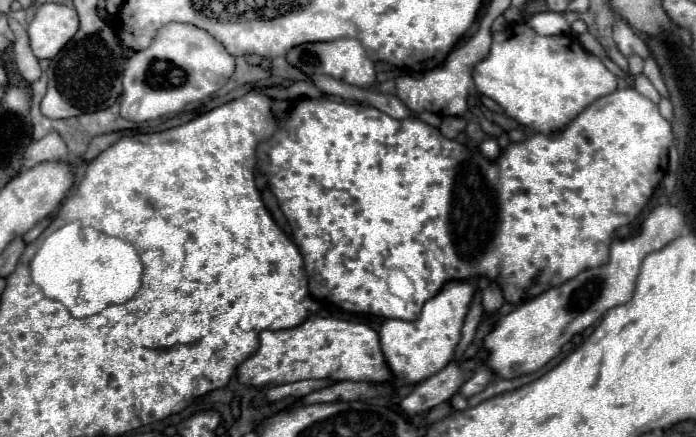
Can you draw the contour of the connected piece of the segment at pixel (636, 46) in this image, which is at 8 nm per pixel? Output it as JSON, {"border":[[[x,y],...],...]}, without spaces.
{"border":[[[618,20],[618,22],[614,24],[614,42],[616,42],[618,50],[620,50],[626,58],[630,58],[630,56],[640,56],[640,58],[646,60],[646,58],[650,56],[650,50],[648,50],[648,46],[644,44],[644,40],[638,38],[638,36],[632,32],[632,28],[628,26],[628,22],[624,22],[624,20]]]}

